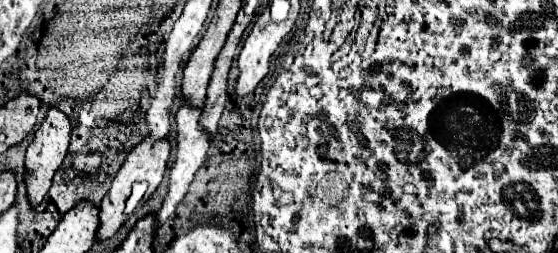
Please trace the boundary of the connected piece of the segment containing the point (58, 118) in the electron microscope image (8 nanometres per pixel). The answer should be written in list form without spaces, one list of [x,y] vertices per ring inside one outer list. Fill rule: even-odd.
[[[47,107],[47,113],[45,113],[45,119],[43,123],[39,125],[39,129],[35,131],[35,137],[27,149],[27,155],[25,155],[25,169],[27,169],[27,193],[29,193],[29,201],[33,205],[39,205],[41,199],[47,195],[49,187],[51,187],[51,179],[55,175],[55,171],[61,167],[67,151],[69,151],[69,143],[71,143],[71,121],[69,117],[57,109],[57,107]]]

